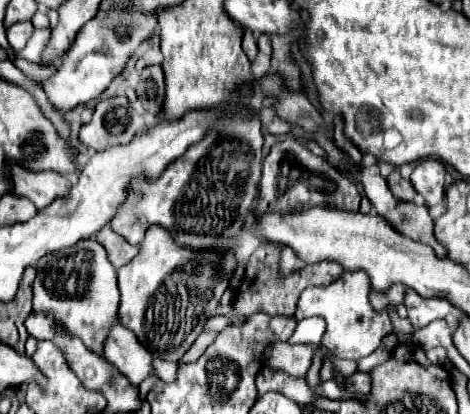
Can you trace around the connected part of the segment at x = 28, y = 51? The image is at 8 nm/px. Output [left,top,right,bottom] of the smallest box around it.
[17,29,49,63]

